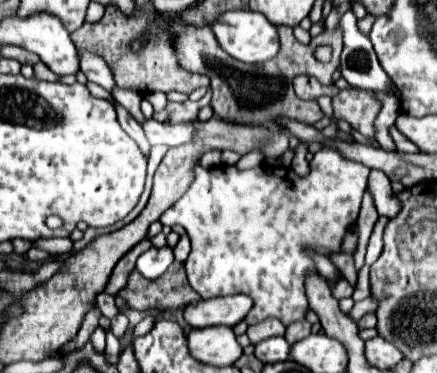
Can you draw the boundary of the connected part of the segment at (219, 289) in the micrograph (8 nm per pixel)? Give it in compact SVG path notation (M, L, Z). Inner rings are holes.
M325 146L321 148L313 160L311 160L311 172L309 176L305 178L299 178L299 176L281 176L281 170L273 170L271 166L255 166L255 168L249 168L249 170L239 170L237 166L215 166L215 168L203 168L199 164L195 164L195 178L189 186L189 190L181 196L181 200L177 200L159 220L161 224L165 226L183 226L185 232L189 234L191 238L191 254L185 262L185 270L187 270L187 278L189 278L189 284L191 288L201 296L201 298L213 298L213 296L227 296L227 294L247 294L253 298L253 308L251 312L247 314L245 322L247 324L255 324L255 322L261 322L269 316L275 316L279 318L283 324L291 324L295 320L303 320L305 318L305 310L307 310L307 296L305 296L305 274L307 272L313 272L315 270L315 264L313 260L309 258L309 254L305 252L305 248L313 248L317 250L319 254L331 254L331 252L341 252L339 246L341 246L341 240L345 236L345 232L355 224L357 220L357 214L359 214L359 208L361 208L361 198L363 198L363 192L367 188L367 176L369 176L369 168L361 162L353 162L353 160L347 160L337 148L331 148L331 146Z

